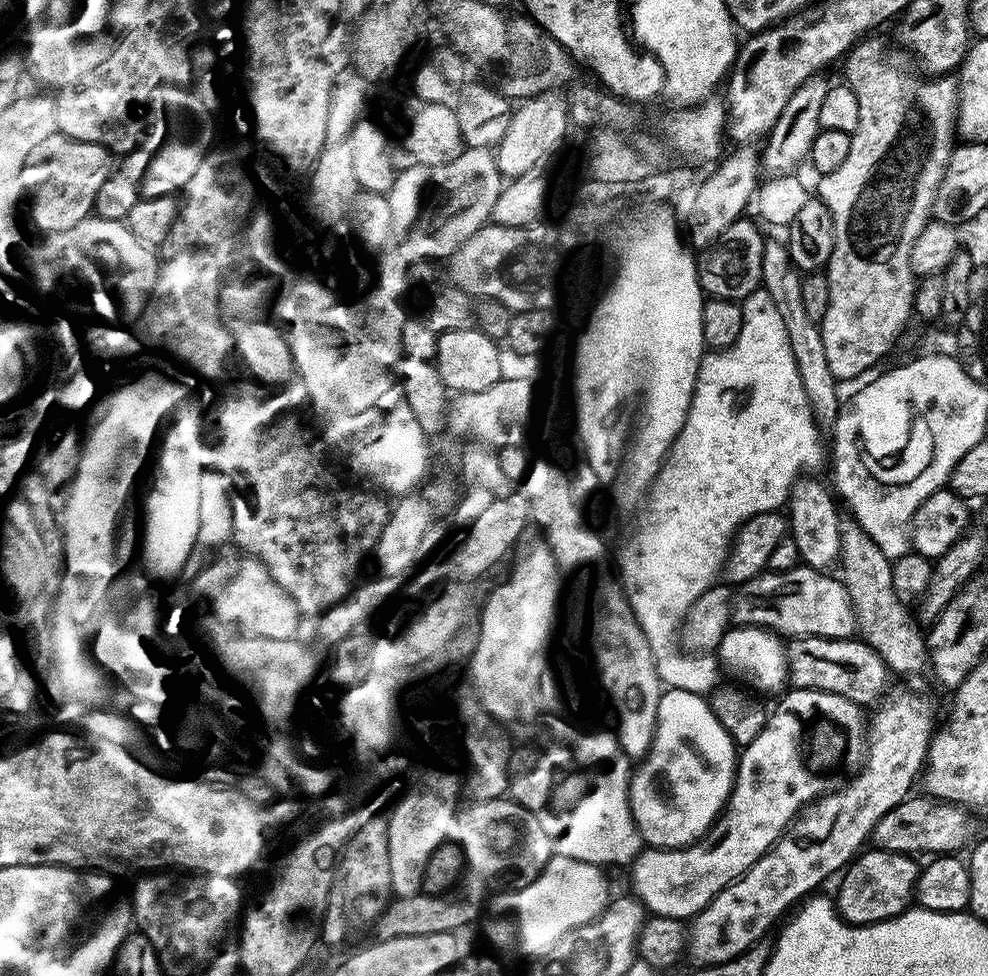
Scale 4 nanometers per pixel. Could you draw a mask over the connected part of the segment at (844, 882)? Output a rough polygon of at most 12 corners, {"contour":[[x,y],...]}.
{"contour":[[861,851],[835,899],[851,923],[908,911],[921,865],[907,852]]}

